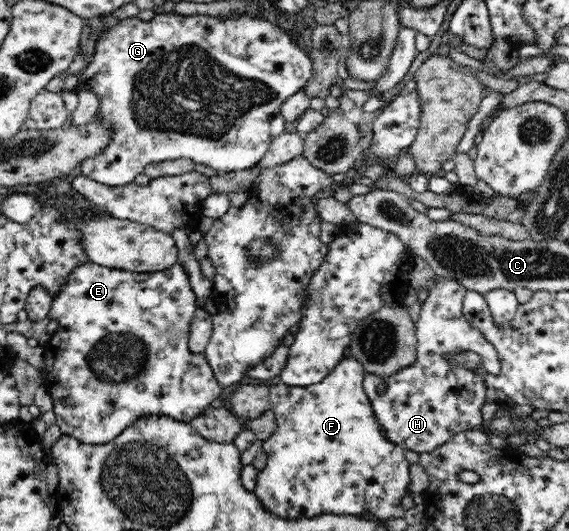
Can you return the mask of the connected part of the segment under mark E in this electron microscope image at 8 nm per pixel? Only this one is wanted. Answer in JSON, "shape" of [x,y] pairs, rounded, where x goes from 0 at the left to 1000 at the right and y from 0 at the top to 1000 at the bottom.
{"shape":[[[163,493],[146,495],[125,508],[114,527],[114,539],[93,559],[86,582],[88,603],[100,603],[104,616],[88,631],[86,640],[72,650],[77,659],[79,729],[93,751],[97,797],[107,808],[109,817],[120,817],[139,832],[153,836],[181,836],[206,825],[214,810],[227,806],[237,791],[251,783],[295,783],[315,795],[330,797],[337,787],[350,783],[378,750],[387,750],[392,731],[385,727],[362,670],[359,665],[339,667],[332,659],[334,606],[346,582],[343,573],[346,563],[348,559],[336,544],[330,516],[313,493],[293,508],[264,514],[223,512],[206,505],[174,501]]]}

